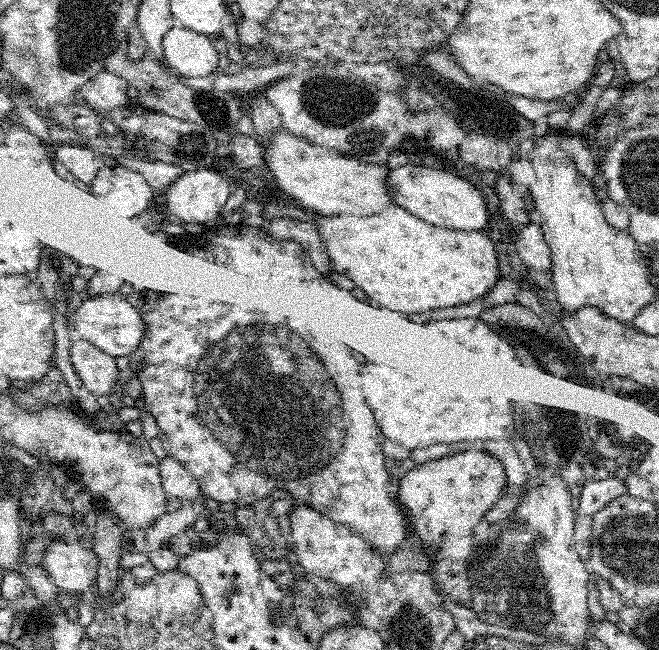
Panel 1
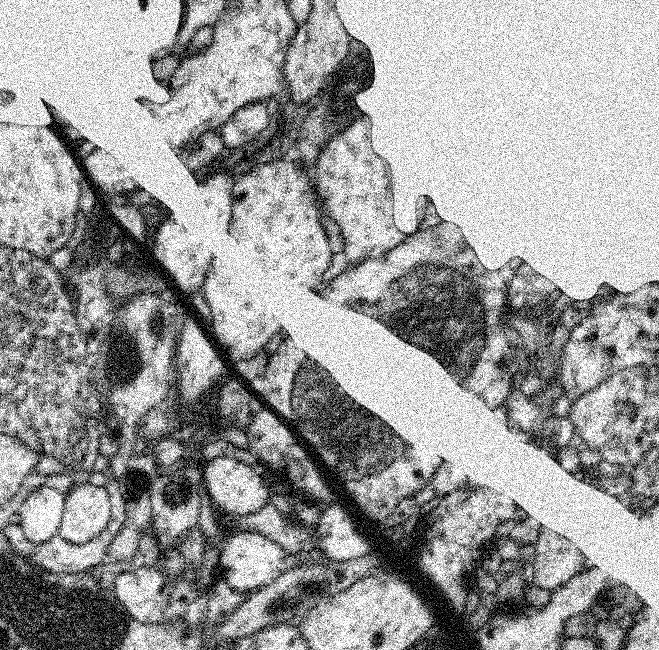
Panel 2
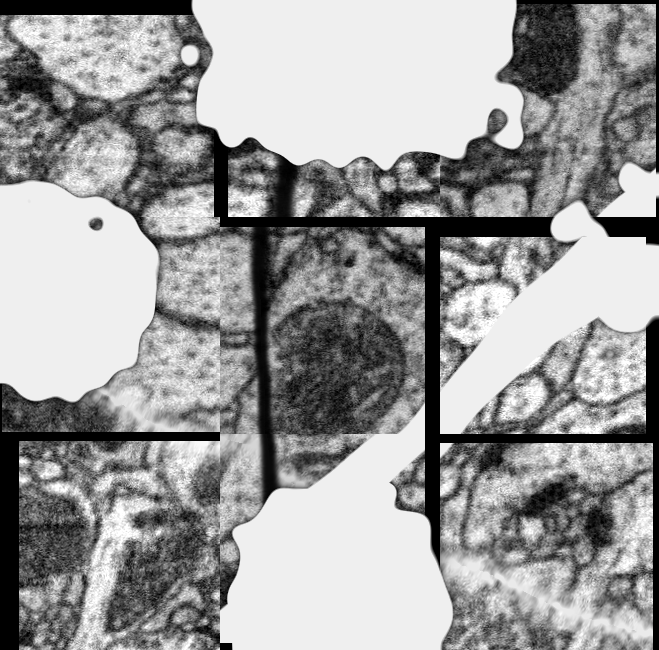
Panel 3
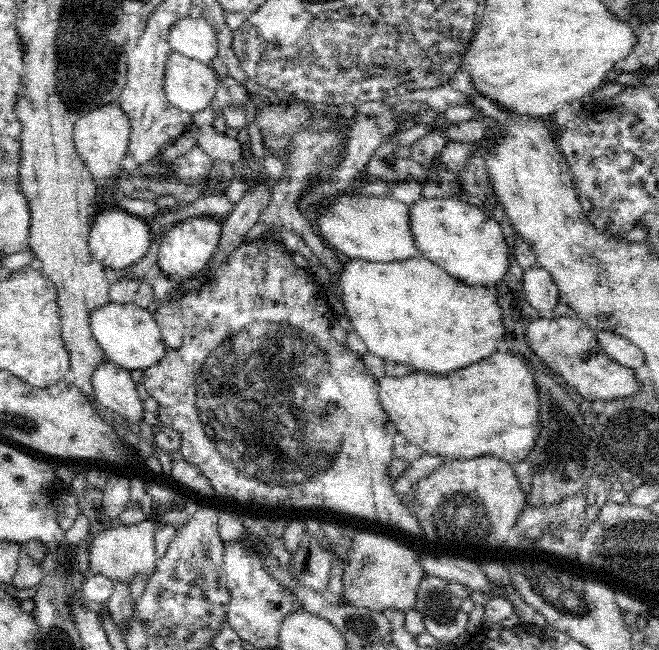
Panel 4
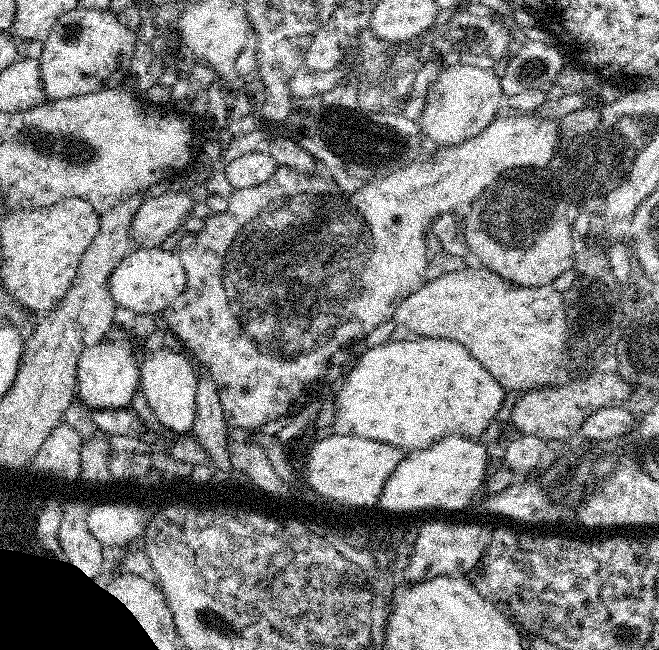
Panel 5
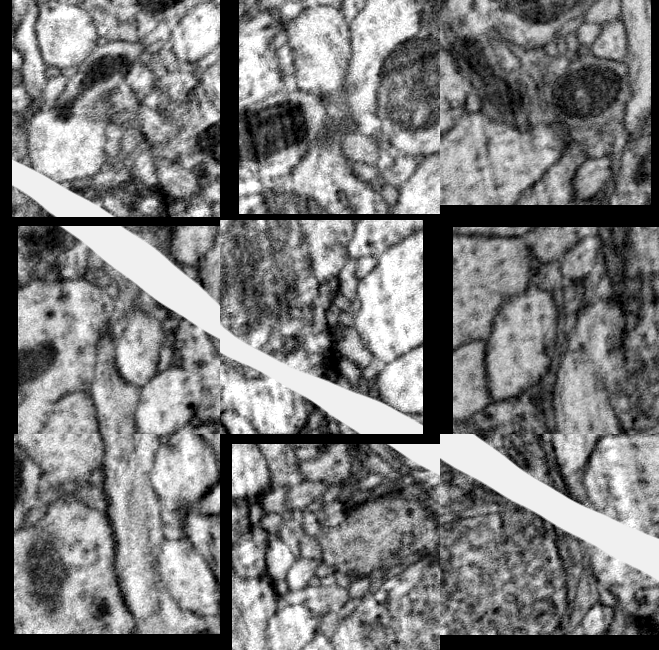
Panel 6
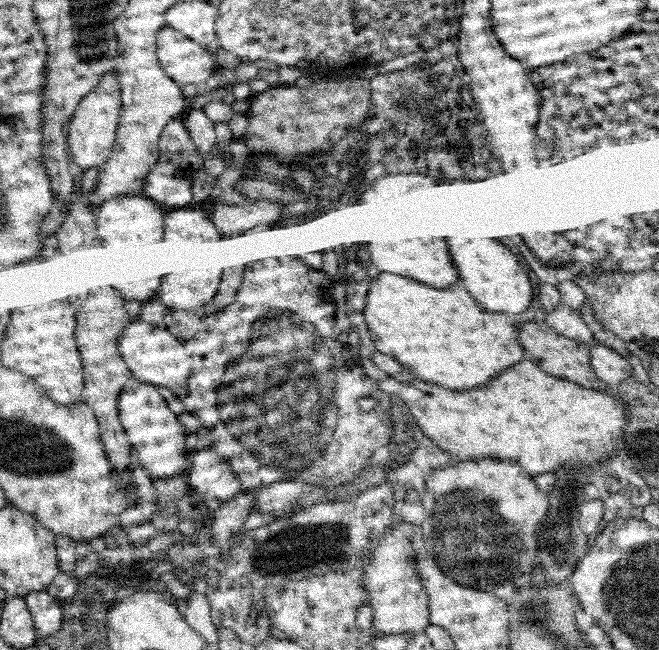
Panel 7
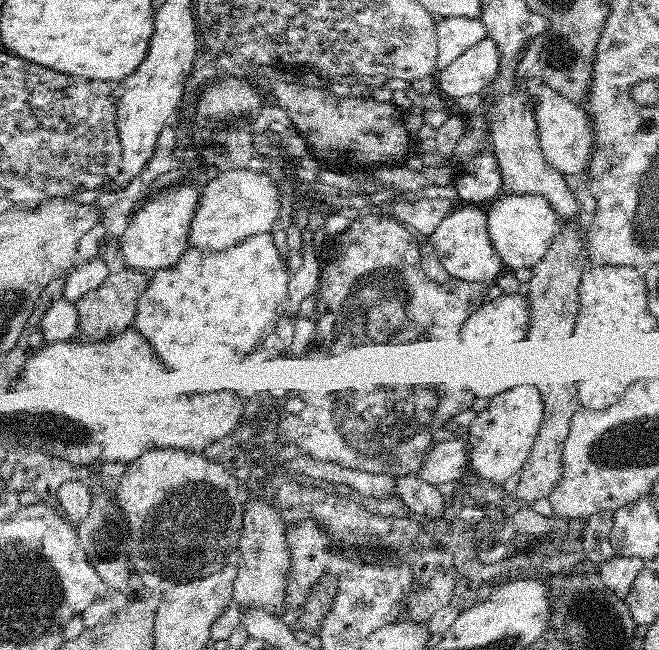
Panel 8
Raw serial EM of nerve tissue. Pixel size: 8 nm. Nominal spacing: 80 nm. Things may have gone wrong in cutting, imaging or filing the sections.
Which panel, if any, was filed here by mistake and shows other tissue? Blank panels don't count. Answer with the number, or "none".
none

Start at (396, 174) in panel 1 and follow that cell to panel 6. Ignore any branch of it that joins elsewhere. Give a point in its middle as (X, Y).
(520, 349)

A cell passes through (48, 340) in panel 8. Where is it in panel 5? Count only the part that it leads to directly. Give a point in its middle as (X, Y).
(608, 423)

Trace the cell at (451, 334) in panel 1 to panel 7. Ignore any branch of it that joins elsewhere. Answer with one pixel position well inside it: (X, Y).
(532, 418)

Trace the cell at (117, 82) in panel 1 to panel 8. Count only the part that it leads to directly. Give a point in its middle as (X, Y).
(565, 139)

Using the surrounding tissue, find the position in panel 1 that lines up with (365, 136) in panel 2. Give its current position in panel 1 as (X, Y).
(497, 402)

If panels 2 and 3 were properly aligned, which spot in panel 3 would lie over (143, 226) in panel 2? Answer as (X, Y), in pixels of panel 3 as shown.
(170, 175)

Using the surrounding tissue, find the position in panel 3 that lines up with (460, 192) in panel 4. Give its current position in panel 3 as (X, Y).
(182, 175)

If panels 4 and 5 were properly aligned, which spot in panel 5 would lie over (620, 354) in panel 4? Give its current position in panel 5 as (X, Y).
(613, 420)

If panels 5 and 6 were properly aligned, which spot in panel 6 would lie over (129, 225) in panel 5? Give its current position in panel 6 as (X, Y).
(117, 386)

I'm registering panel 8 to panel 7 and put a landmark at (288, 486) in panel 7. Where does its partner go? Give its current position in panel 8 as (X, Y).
(375, 480)

